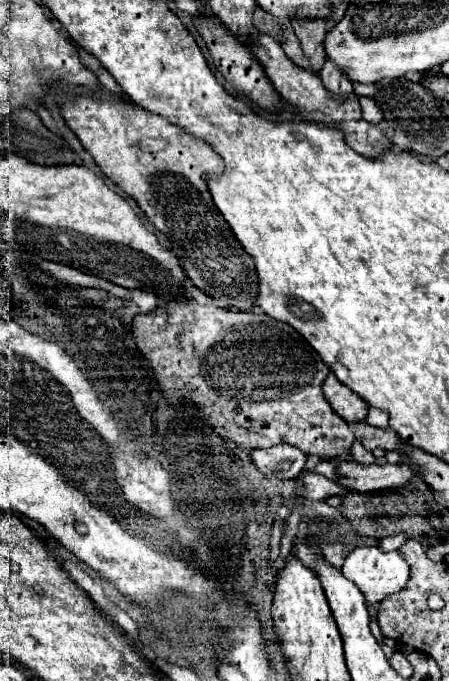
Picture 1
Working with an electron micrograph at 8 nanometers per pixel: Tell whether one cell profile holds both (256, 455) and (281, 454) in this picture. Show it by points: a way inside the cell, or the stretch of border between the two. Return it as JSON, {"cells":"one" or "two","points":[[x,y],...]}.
{"cells":"one","points":[[277,457]]}

